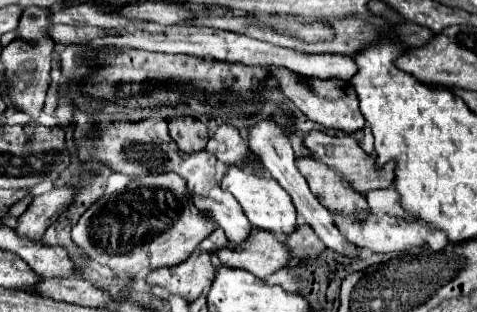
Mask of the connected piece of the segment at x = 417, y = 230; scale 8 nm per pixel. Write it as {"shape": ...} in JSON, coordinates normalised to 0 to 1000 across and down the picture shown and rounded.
{"shape":[[[696,683],[700,708],[709,708],[709,734],[717,734],[717,747],[725,747],[725,766],[742,772],[742,785],[759,792],[759,798],[776,798],[784,811],[818,811],[818,804],[851,804],[851,798],[868,798],[889,785],[893,753],[906,747],[906,734],[893,734],[893,721],[885,721],[881,708],[851,708],[851,702],[826,702],[818,689],[805,696],[788,696],[784,683],[767,683],[767,696],[759,696],[759,708],[751,708],[746,696],[725,696],[725,689],[704,689]]]}

